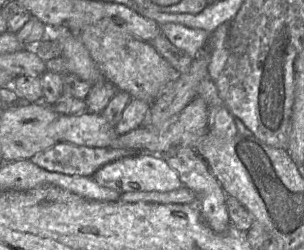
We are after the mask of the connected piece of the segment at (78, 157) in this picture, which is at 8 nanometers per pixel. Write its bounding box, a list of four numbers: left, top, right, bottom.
[29,141,145,178]

